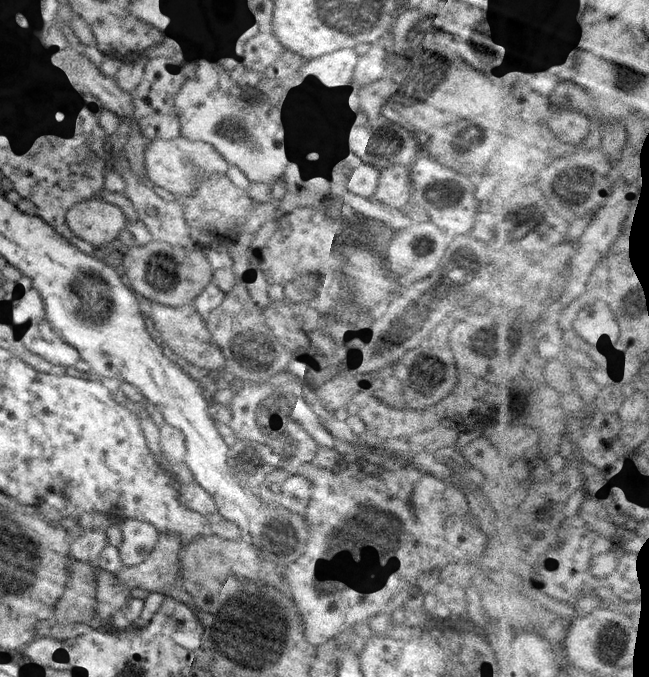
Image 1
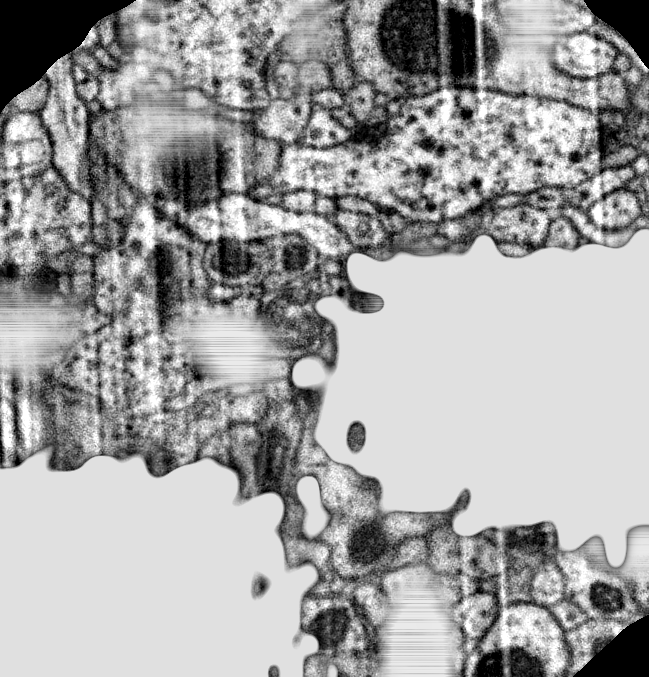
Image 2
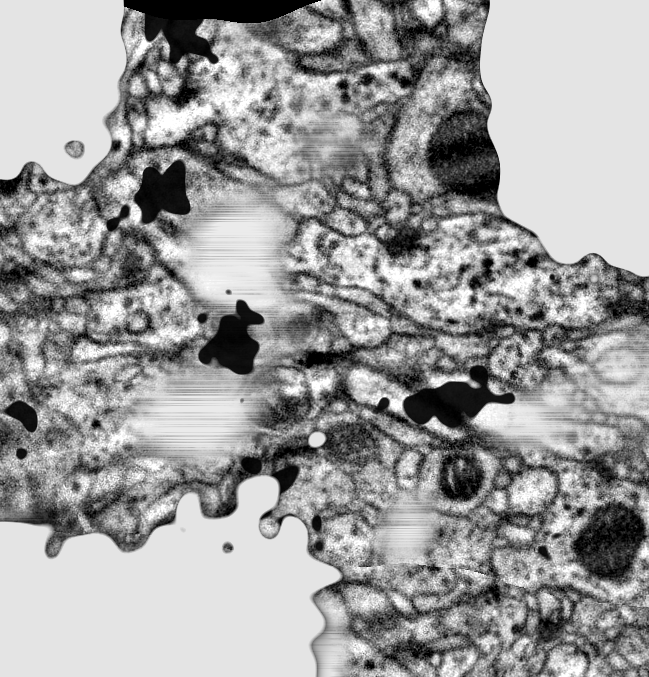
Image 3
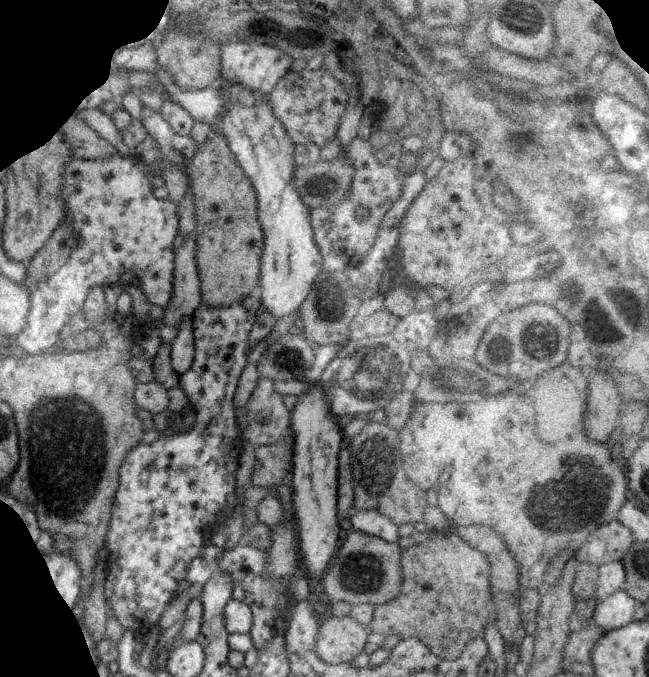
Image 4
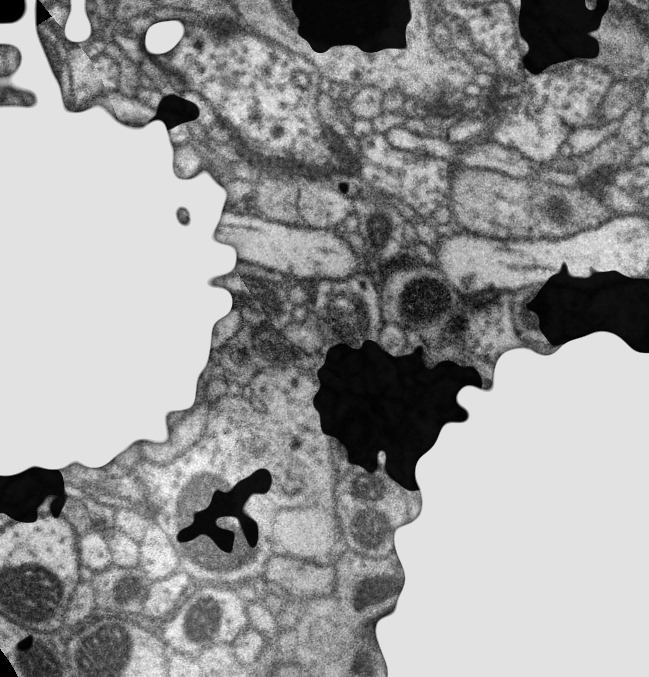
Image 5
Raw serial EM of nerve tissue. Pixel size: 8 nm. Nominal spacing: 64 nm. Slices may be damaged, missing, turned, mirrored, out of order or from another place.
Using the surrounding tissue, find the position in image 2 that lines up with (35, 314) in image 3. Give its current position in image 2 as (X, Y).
(37, 298)

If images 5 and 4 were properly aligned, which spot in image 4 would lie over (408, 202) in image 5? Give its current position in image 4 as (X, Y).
(245, 336)

